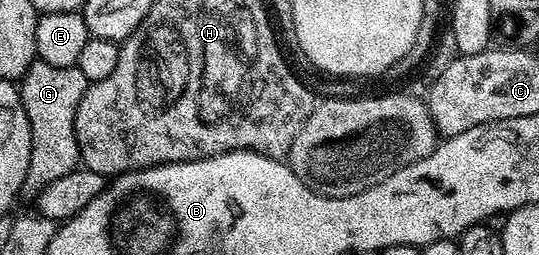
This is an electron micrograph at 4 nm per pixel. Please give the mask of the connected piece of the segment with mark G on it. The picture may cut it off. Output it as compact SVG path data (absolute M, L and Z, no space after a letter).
M38 58L23 75L18 90L31 131L31 154L25 185L28 193L31 191L32 194L38 194L51 182L57 182L57 178L65 178L65 174L80 167L75 115L88 83L79 67L49 66L49 62Z

